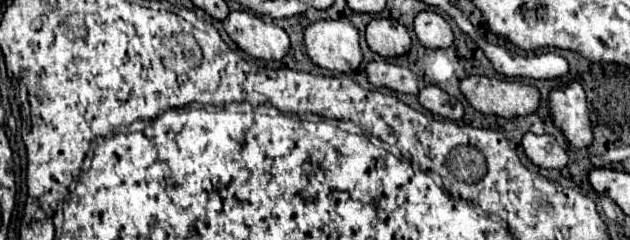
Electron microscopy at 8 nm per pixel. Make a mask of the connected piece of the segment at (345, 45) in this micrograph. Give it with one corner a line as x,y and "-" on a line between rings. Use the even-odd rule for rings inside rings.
317,21
305,29
309,59
333,73
353,73
361,61
359,33
347,21

